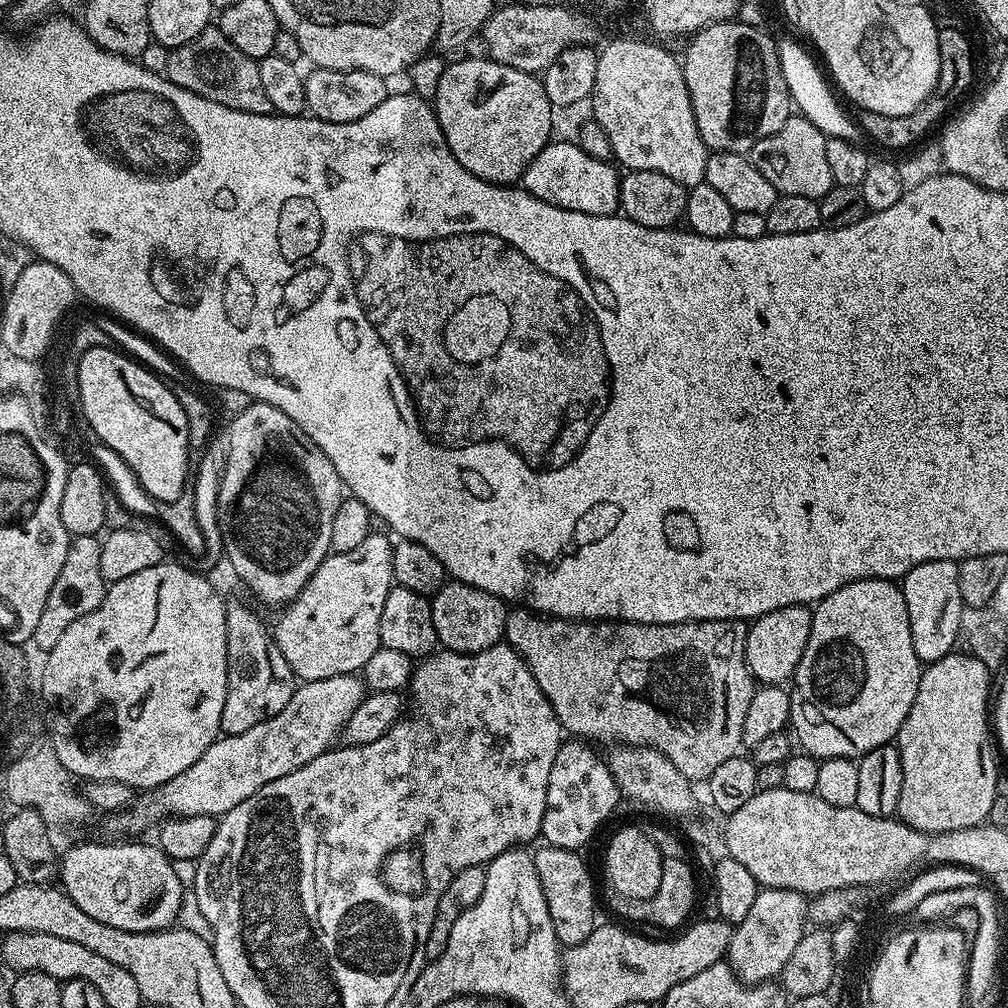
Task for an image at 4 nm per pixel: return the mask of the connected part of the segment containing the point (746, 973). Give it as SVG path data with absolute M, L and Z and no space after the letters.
M761 887L758 898L754 898L754 906L750 906L750 914L746 914L746 918L732 930L726 962L734 975L745 984L775 981L794 946L798 946L804 937L804 919L807 921L809 916L809 901L800 892Z

